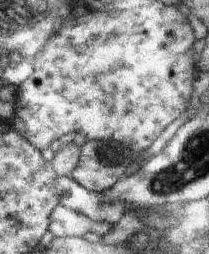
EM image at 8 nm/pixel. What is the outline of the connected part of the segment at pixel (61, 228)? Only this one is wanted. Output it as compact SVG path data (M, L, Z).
M58 203L50 213L48 230L55 237L84 237L88 232L102 236L111 229L105 222L94 222L87 216L74 212Z

